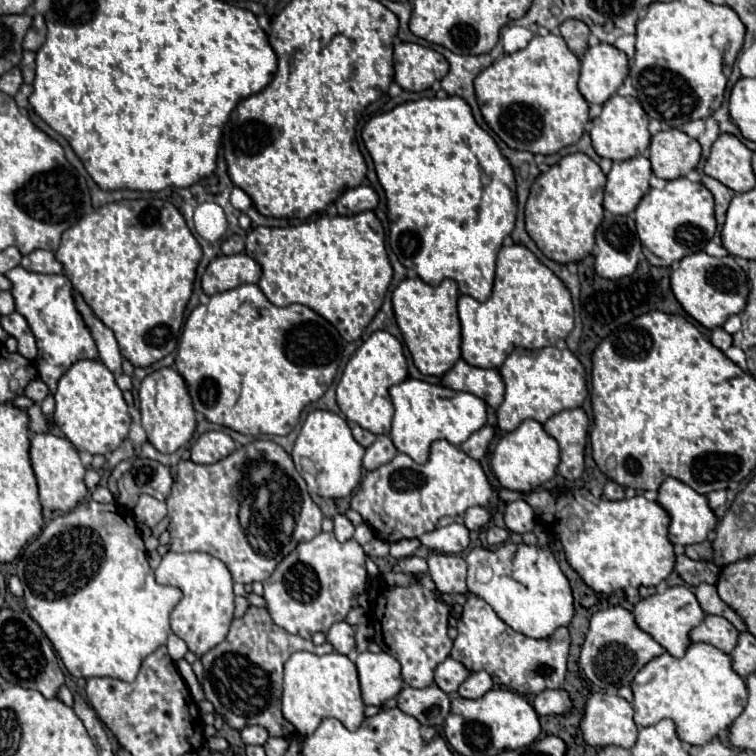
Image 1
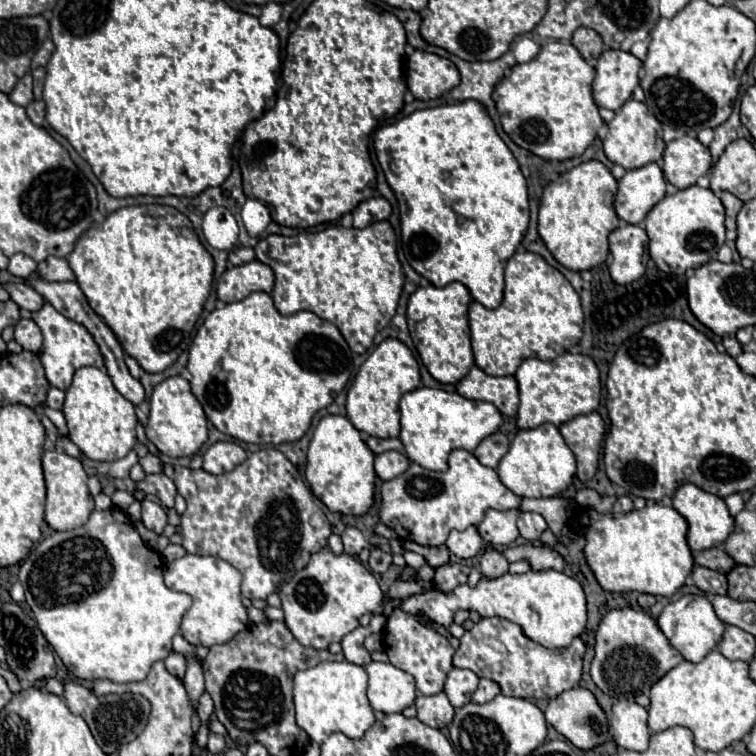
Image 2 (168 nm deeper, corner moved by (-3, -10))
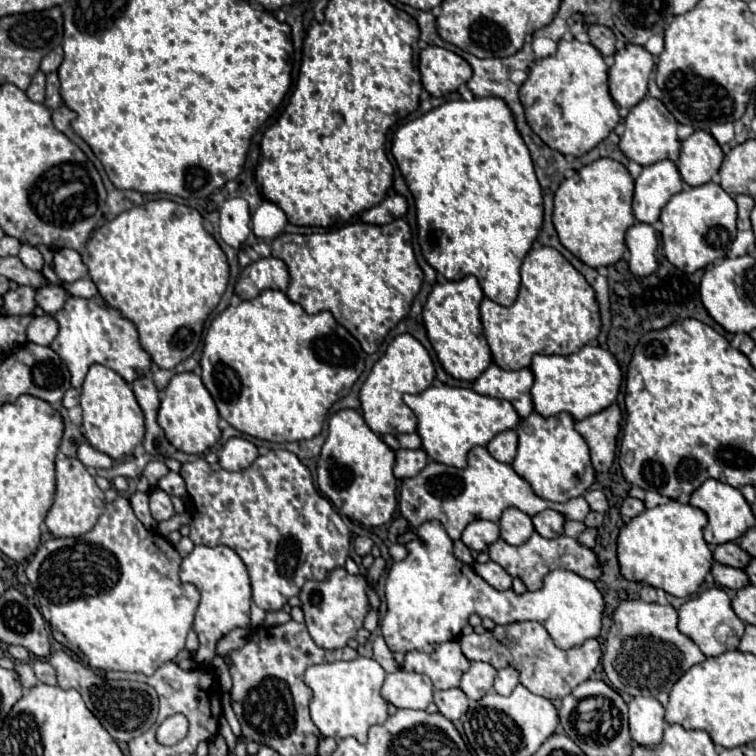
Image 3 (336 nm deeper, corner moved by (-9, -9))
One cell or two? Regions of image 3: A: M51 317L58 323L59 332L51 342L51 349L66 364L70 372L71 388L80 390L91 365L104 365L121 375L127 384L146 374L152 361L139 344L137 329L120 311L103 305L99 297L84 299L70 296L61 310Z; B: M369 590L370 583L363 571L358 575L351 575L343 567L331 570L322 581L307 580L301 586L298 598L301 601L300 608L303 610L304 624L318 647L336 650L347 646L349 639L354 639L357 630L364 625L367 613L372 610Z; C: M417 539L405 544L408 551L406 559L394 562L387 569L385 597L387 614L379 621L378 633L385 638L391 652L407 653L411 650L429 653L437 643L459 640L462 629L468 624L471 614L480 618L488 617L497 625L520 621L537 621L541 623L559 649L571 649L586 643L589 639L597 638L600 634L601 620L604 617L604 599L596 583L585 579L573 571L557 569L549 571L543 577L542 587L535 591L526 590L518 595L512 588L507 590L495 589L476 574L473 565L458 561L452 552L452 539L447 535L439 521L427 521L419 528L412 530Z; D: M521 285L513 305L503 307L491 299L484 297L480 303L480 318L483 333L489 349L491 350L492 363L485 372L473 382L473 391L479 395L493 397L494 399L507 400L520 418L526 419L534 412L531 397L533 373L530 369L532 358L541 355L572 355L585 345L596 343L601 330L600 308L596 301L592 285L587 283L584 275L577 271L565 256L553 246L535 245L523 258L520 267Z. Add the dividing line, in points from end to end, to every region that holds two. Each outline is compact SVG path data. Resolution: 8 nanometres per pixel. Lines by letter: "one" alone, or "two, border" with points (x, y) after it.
A: one
B: one
C: one
D: two, border (492, 363), (505, 370), (529, 368)

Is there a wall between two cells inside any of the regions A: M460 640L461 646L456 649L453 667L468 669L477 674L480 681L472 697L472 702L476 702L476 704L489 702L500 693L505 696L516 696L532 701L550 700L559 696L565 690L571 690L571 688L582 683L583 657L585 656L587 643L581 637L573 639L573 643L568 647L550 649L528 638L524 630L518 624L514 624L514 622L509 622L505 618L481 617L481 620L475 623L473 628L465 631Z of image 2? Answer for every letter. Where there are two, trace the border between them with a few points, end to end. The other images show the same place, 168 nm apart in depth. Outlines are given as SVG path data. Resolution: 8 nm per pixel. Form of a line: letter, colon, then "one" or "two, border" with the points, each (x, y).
A: two, border (480, 679), (482, 677), (492, 679), (500, 687), (501, 692)

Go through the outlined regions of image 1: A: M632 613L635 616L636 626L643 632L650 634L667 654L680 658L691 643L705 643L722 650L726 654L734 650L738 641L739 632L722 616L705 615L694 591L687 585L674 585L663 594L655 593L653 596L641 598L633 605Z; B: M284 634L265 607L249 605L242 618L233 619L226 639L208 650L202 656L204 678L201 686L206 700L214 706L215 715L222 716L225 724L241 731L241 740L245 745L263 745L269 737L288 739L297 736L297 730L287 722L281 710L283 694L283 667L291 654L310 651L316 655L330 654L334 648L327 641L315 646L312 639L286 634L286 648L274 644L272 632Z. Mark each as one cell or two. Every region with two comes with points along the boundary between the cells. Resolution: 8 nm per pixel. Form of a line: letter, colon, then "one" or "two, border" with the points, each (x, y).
A: two, border (705, 615), (688, 633), (691, 642)
B: two, border (241, 731), (246, 725), (258, 724), (268, 732), (269, 736)

